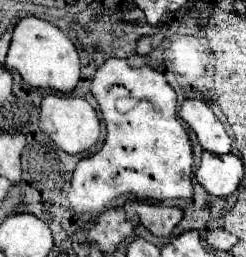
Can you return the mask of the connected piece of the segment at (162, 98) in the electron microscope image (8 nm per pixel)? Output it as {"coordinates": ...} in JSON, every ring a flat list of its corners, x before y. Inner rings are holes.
{"coordinates":[[111,58,95,72,91,90,101,108,107,128,107,138,99,152,95,152,89,158,83,158,77,164,69,190,71,208,77,214,99,216,103,214,105,208,109,208,109,204,129,194,141,200,159,200,159,202,173,198,193,198,193,186,191,186,193,144,189,140,187,130,177,118,177,94,169,86,165,76,153,70,151,66,131,68,125,60]]}

